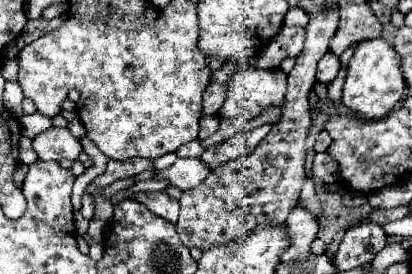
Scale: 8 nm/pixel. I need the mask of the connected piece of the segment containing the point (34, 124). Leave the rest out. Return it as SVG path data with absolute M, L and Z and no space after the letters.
M38 111L32 113L32 115L22 115L18 121L20 121L20 127L22 127L22 135L26 135L30 139L52 127L52 117L46 117Z

